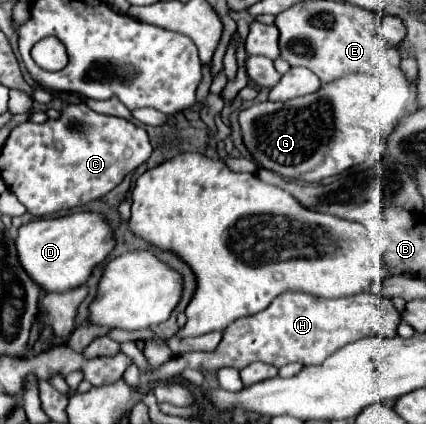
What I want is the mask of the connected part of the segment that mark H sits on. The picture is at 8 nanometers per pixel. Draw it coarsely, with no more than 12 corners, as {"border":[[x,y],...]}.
{"border":[[286,290],[224,330],[216,352],[174,356],[146,374],[322,364],[400,312],[376,292],[318,298]]}

